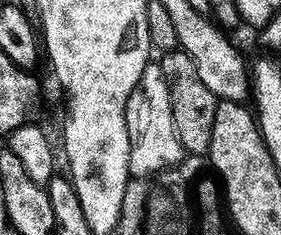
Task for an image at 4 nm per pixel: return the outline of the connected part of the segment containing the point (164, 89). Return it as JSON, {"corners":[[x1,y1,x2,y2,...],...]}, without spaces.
{"corners":[[150,62,144,67,138,86,130,94,126,102,126,130,130,138,129,169,140,174,155,174,177,167,180,156,185,155,178,134,174,130,174,114,172,99,168,89,168,79,162,74,159,63]]}

